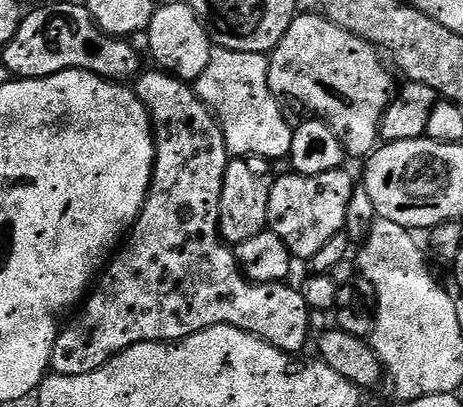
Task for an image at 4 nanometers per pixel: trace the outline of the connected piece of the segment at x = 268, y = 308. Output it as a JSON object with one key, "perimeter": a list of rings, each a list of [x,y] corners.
{"perimeter":[[[163,69],[151,70],[145,70],[134,83],[136,96],[144,102],[144,107],[152,117],[152,126],[158,144],[156,164],[152,170],[152,184],[148,190],[148,200],[144,203],[143,209],[140,210],[140,216],[132,224],[132,229],[127,236],[126,242],[115,252],[111,262],[105,266],[98,282],[95,284],[94,290],[87,296],[83,306],[79,308],[79,311],[81,310],[80,316],[69,327],[67,324],[60,334],[56,336],[54,349],[52,350],[51,370],[57,375],[94,373],[103,363],[109,363],[114,356],[121,355],[123,351],[139,343],[179,343],[181,339],[190,337],[202,329],[210,329],[218,325],[230,325],[234,329],[242,329],[247,335],[258,337],[262,341],[274,345],[279,351],[284,351],[293,357],[299,356],[301,354],[300,350],[308,343],[308,330],[312,327],[312,316],[314,316],[304,299],[302,291],[296,287],[295,289],[288,287],[289,284],[287,282],[249,283],[244,272],[240,270],[240,262],[236,260],[235,250],[225,243],[224,238],[220,235],[220,194],[222,193],[222,181],[228,168],[230,156],[228,154],[228,146],[224,140],[224,130],[220,127],[219,119],[197,97],[195,90],[185,80],[178,79],[175,75],[169,75]]]}

